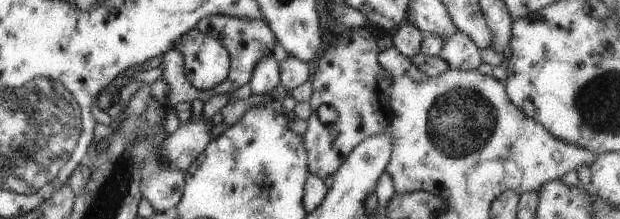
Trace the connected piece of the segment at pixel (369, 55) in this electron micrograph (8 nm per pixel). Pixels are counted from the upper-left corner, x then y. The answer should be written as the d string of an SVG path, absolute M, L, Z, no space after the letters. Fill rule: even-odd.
M358 27L339 36L335 44L329 42L317 60L317 67L311 80L312 94L309 99L311 114L306 120L306 130L301 135L307 154L309 173L325 179L331 176L349 152L369 136L377 136L389 124L389 88L391 78L377 62L379 47L374 36L366 28ZM318 106L331 106L337 112L333 124L323 124L317 116Z

